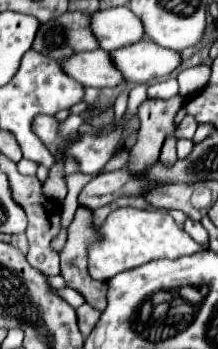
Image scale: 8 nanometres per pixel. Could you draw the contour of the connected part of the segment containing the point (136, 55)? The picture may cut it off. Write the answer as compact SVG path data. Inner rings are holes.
M141 40L139 44L119 48L111 52L111 58L121 70L123 78L135 84L147 84L167 78L175 72L175 68L179 68L183 60L179 52L163 48L151 40Z

